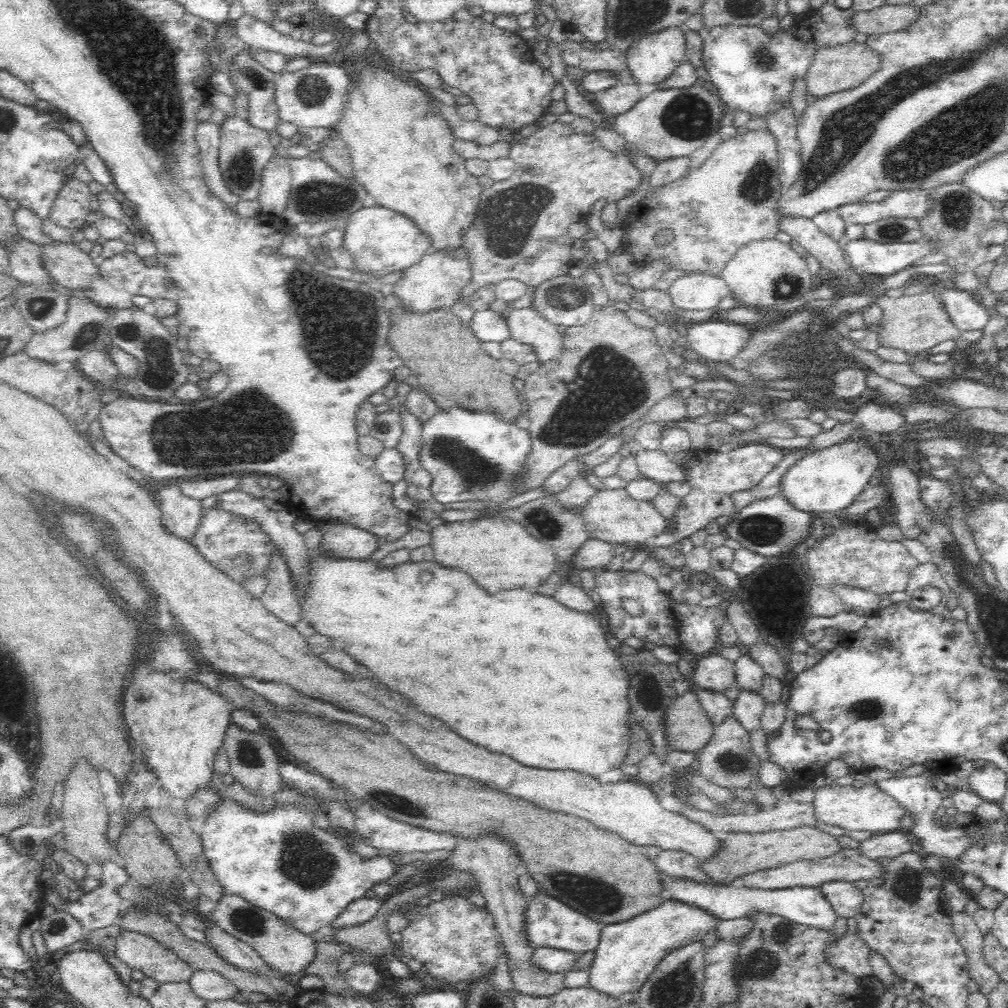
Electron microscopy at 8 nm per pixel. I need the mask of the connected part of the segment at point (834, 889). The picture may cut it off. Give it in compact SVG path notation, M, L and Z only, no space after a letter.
M833 881L820 886L820 890L838 917L855 918L861 913L863 891L858 890L854 884Z

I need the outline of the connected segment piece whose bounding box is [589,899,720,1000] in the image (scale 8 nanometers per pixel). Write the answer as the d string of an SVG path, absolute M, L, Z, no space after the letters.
M669 899L660 904L660 907L650 909L649 912L641 913L630 920L602 926L599 944L595 951L595 958L589 970L589 986L595 988L598 992L617 999L626 1000L629 996L636 994L640 986L652 974L656 965L660 964L660 961L667 954L696 942L703 943L705 937L710 932L715 931L719 920L696 906L690 906L684 902Z

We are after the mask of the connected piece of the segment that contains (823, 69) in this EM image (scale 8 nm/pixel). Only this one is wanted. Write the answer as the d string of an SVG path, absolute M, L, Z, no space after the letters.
M852 41L831 48L820 48L814 56L811 68L806 74L807 94L816 97L830 96L834 92L842 92L856 88L868 80L880 68L881 57L871 50L866 43Z

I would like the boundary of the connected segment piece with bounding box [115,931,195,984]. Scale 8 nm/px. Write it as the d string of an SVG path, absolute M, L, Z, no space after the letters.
M125 931L117 937L116 957L126 966L142 970L158 984L168 981L186 982L193 974L193 968L160 942L140 932Z

